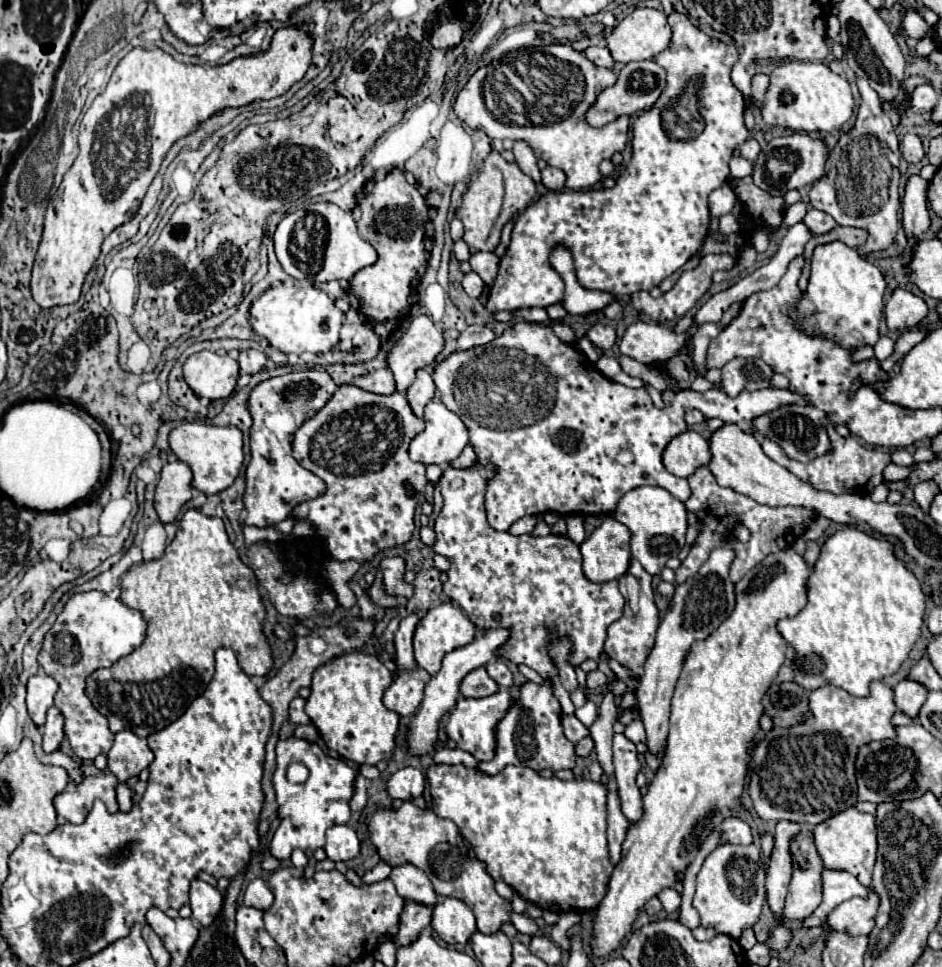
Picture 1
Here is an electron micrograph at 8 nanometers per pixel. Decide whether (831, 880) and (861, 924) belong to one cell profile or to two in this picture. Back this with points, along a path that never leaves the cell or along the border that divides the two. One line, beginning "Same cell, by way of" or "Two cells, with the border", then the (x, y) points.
Two cells, with the border (825, 926), (825, 920), (827, 920), (828, 915), (840, 903), (855, 898), (855, 896), (867, 898), (867, 886)

